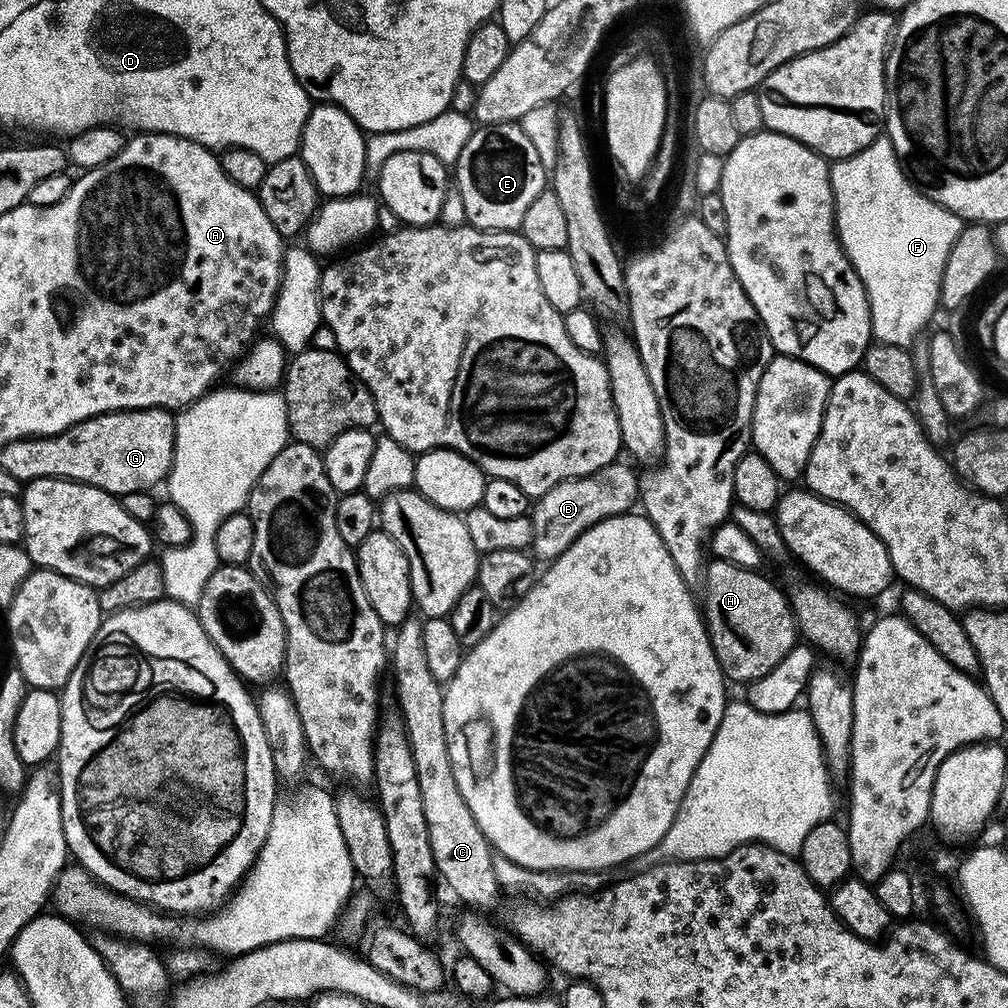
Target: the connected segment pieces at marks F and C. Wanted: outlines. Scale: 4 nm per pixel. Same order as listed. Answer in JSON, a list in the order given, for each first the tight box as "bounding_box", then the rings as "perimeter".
[{"bounding_box":[830,134,962,348],"perimeter":[[[881,134],[874,142],[870,142],[870,146],[866,146],[866,150],[862,150],[845,160],[835,161],[830,168],[830,182],[832,183],[834,206],[836,207],[836,237],[840,239],[840,245],[844,248],[844,253],[850,258],[858,278],[862,278],[862,286],[866,290],[868,301],[870,302],[873,337],[882,344],[893,344],[896,347],[908,348],[921,335],[919,332],[927,326],[928,319],[935,314],[936,308],[938,309],[942,274],[944,273],[950,250],[962,231],[962,221],[950,209],[942,207],[941,204],[934,203],[913,183],[904,165],[896,157],[894,146],[888,140],[887,135],[884,134]]]},{"bounding_box":[390,618,498,908],"perimeter":[[[409,618],[403,620],[402,623],[395,629],[396,641],[391,641],[390,644],[390,676],[396,679],[396,698],[400,702],[399,711],[402,713],[404,722],[404,733],[408,736],[410,742],[410,754],[414,758],[414,771],[418,774],[418,790],[422,790],[422,811],[426,814],[426,830],[430,834],[430,850],[432,857],[436,863],[436,871],[439,879],[444,879],[448,883],[448,888],[460,900],[465,900],[468,904],[474,904],[480,908],[488,908],[496,900],[496,892],[498,893],[498,885],[494,878],[494,866],[492,861],[494,859],[494,849],[489,844],[488,839],[482,834],[482,830],[478,826],[478,822],[474,822],[474,814],[470,814],[470,806],[466,806],[466,798],[462,798],[462,790],[458,790],[458,782],[454,782],[454,770],[450,766],[450,754],[446,746],[446,722],[444,721],[444,688],[441,681],[434,678],[434,674],[430,674],[430,665],[426,662],[426,650],[422,647],[422,623],[419,619]]]}]

